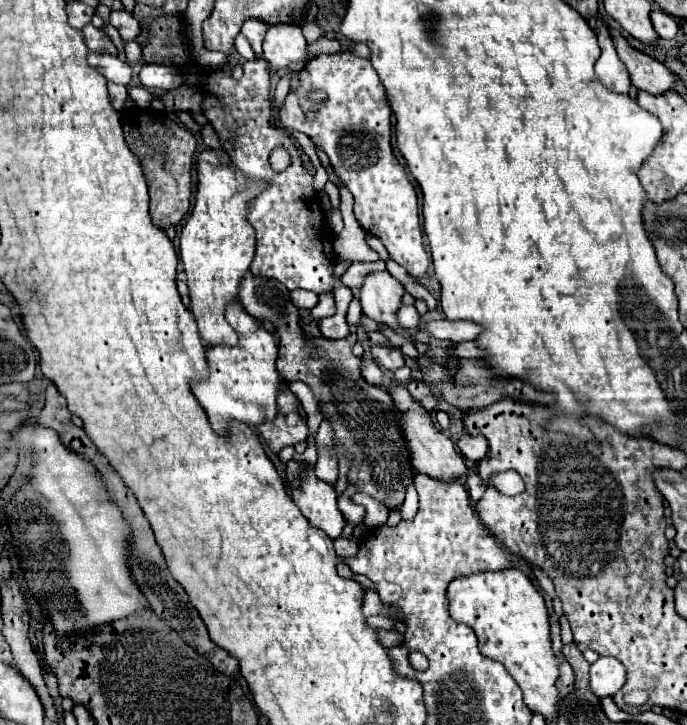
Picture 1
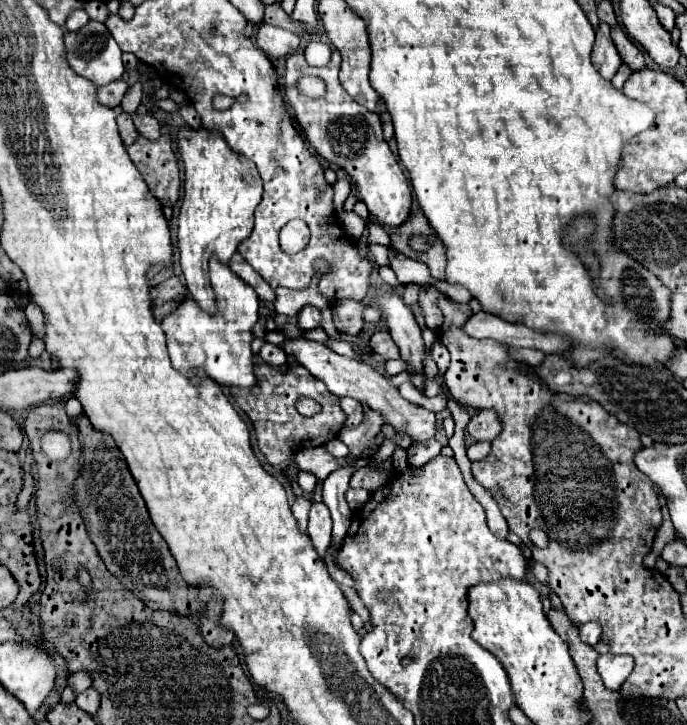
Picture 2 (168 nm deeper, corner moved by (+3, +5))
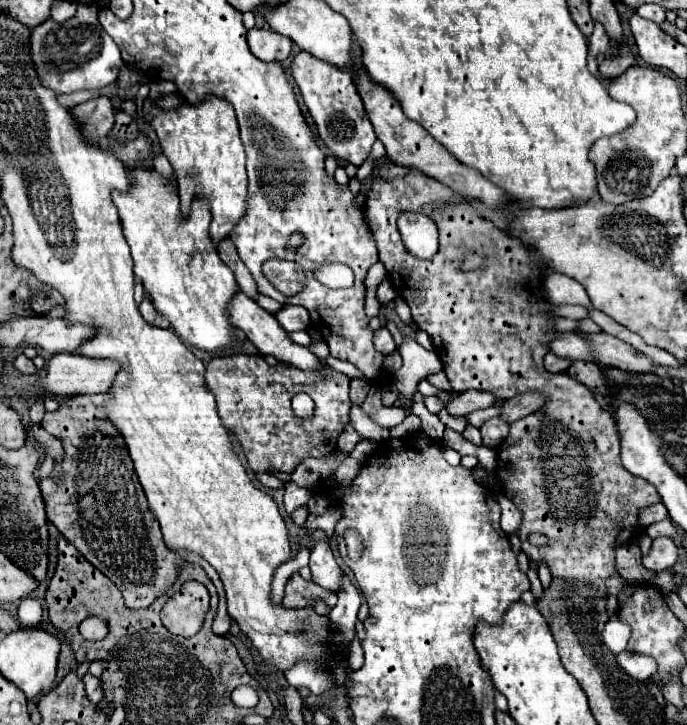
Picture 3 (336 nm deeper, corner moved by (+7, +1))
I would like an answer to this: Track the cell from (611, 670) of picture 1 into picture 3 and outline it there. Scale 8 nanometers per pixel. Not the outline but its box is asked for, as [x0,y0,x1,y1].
[617,651,655,679]

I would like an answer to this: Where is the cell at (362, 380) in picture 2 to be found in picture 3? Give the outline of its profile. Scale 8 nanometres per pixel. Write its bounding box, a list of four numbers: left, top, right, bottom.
[231,291,325,371]

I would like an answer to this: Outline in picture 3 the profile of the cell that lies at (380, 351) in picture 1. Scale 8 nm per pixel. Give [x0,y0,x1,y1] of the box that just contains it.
[373,327,397,355]

